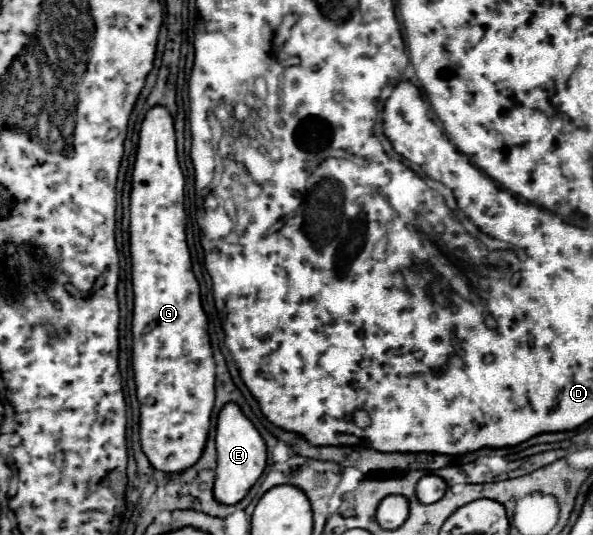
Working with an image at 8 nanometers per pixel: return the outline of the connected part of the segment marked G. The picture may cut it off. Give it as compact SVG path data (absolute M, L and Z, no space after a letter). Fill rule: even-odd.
M154 105L140 125L130 193L130 255L134 294L132 367L140 401L140 443L158 471L178 473L192 467L202 455L215 402L216 363L208 337L208 317L202 309L200 285L192 273L186 243L184 175L176 155L174 121L162 105Z

